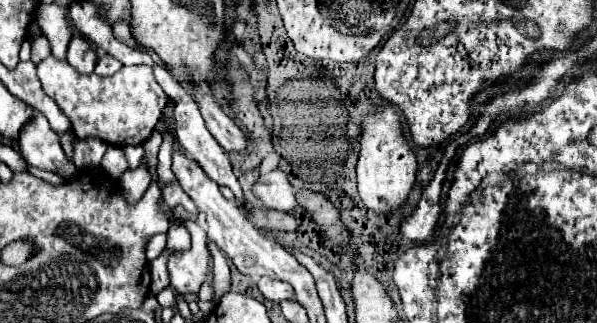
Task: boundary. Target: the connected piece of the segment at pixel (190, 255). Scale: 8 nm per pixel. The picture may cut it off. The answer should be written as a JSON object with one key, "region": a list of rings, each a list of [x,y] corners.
{"region":[[[191,220],[185,226],[191,234],[191,250],[177,252],[169,258],[169,278],[171,288],[177,292],[197,294],[211,274],[211,252],[207,248],[207,232]]]}

